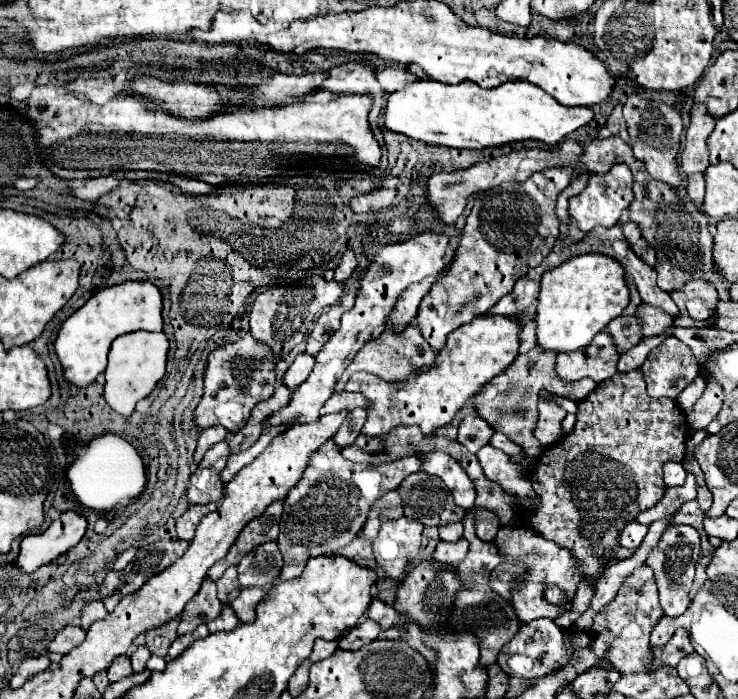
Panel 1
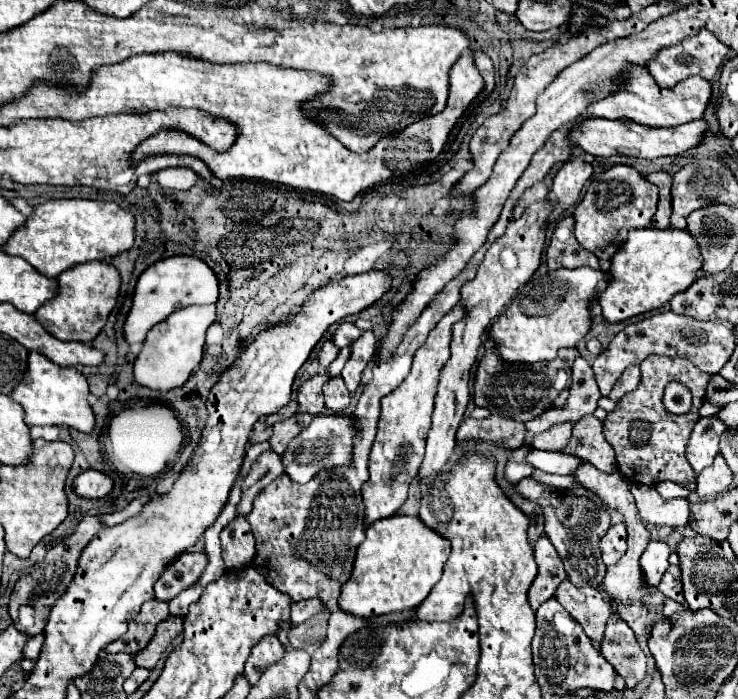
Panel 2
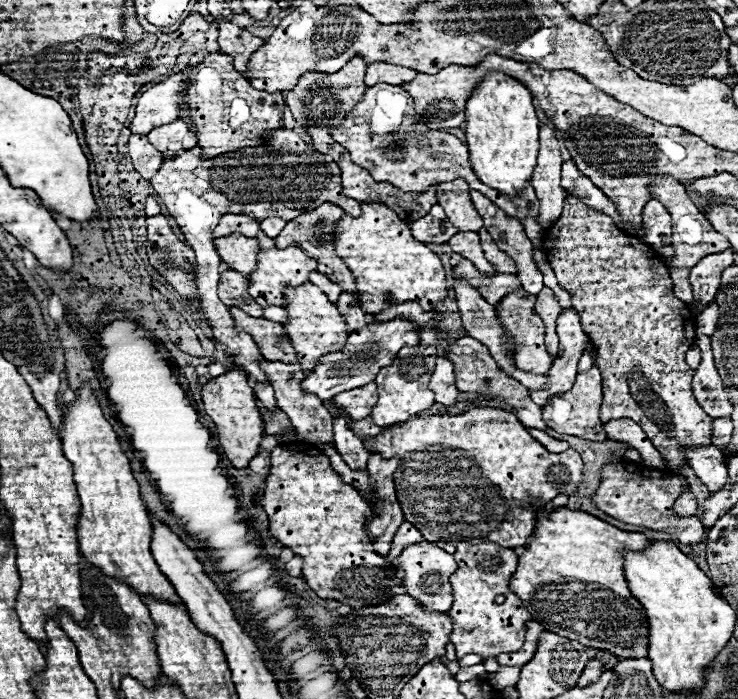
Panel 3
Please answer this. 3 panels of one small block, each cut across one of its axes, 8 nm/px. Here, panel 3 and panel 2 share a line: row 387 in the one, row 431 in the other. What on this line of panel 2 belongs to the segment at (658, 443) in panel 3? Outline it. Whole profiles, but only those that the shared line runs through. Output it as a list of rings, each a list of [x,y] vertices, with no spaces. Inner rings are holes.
[[[648,356],[642,364],[642,380],[634,392],[624,394],[616,408],[604,420],[604,438],[616,452],[618,470],[628,482],[654,486],[664,480],[678,484],[692,482],[694,470],[686,458],[686,444],[690,432],[698,422],[698,408],[704,402],[704,390],[710,374],[700,372],[692,362],[684,358],[666,358],[666,356]],[[668,382],[680,382],[692,392],[692,410],[688,414],[670,414],[662,406],[662,394]]]

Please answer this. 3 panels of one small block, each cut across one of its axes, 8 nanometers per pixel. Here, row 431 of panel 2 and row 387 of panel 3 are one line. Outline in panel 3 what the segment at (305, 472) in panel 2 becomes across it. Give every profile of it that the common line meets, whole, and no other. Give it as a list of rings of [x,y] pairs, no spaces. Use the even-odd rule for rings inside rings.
[[[394,318],[384,324],[368,324],[360,330],[354,330],[348,338],[348,344],[340,352],[332,352],[328,356],[324,356],[324,360],[320,360],[318,368],[312,370],[312,374],[308,374],[304,378],[302,388],[304,388],[304,392],[312,392],[312,394],[320,396],[322,402],[330,400],[338,392],[360,388],[368,382],[374,382],[380,368],[390,366],[396,352],[402,346],[416,346],[418,342],[420,342],[420,338],[416,336],[416,324],[406,318]]]

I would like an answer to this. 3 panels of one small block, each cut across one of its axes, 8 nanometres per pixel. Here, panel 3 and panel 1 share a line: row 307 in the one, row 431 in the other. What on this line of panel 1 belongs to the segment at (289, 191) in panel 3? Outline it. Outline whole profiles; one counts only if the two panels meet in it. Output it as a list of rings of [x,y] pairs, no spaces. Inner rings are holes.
[[[210,426],[210,428],[204,428],[200,438],[198,438],[198,446],[196,446],[196,452],[194,452],[194,462],[198,464],[202,460],[202,456],[206,454],[206,450],[210,446],[214,446],[216,442],[224,440],[226,436],[226,428],[224,426]]]

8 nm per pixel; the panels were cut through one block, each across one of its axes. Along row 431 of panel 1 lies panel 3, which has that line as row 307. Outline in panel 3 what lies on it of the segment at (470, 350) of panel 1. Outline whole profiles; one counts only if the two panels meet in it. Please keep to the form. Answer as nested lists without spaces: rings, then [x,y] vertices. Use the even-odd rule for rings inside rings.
[[[364,202],[358,218],[344,214],[336,226],[334,248],[352,270],[356,294],[368,314],[378,314],[404,302],[418,302],[428,312],[446,300],[446,274],[440,256],[426,244],[414,240],[410,226],[384,204]]]

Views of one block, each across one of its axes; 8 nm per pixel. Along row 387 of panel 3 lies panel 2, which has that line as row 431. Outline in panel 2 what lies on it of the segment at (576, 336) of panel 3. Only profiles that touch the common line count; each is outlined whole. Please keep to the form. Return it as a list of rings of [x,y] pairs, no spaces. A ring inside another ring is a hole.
[[[562,422],[562,424],[556,424],[552,430],[548,432],[542,432],[540,436],[534,436],[534,448],[540,448],[540,450],[562,450],[568,446],[572,438],[572,424],[570,422]]]

